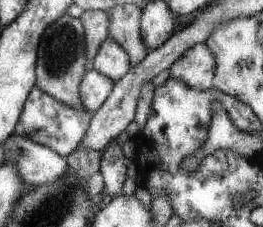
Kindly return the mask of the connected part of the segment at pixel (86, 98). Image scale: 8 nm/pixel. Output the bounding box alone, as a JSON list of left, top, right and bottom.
[79,68,115,113]

